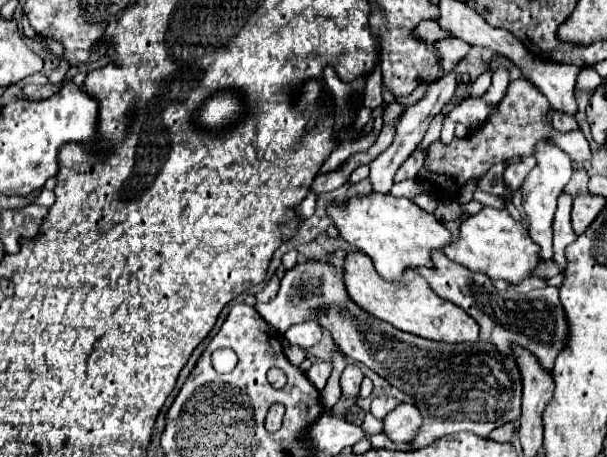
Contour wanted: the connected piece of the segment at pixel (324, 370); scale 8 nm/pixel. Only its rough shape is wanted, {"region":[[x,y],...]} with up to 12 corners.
{"region":[[315,363],[307,371],[311,383],[321,391],[333,366]]}

